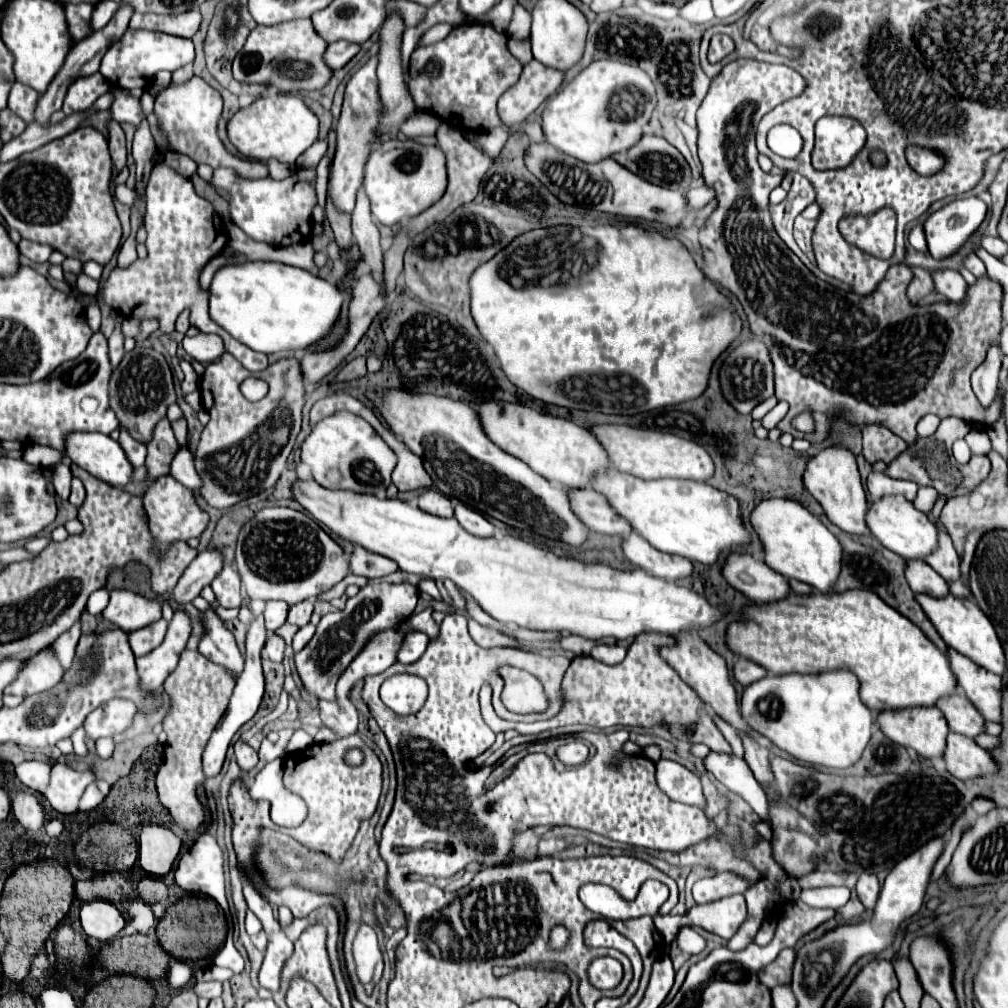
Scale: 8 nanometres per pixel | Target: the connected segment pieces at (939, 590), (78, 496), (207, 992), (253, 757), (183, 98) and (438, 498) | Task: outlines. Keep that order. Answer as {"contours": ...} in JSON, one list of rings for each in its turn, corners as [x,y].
{"contours":[[[[907,560],[905,578],[913,592],[923,592],[923,594],[929,594],[935,598],[949,594],[945,580],[925,560]]],[[[73,478],[71,482],[71,496],[69,496],[69,502],[71,504],[83,504],[85,500],[85,488],[83,488],[83,482],[79,478]]],[[[196,982],[193,984],[193,990],[199,998],[217,998],[221,996],[223,991],[222,983],[220,982]]],[[[237,740],[233,744],[233,748],[235,748],[235,758],[237,758],[241,770],[247,774],[257,764],[257,752],[243,740]]],[[[193,76],[189,82],[179,84],[179,86],[169,86],[165,88],[157,100],[155,100],[155,116],[159,120],[161,134],[167,140],[167,148],[175,152],[175,136],[191,136],[189,144],[185,144],[185,154],[189,154],[195,162],[199,164],[209,164],[213,170],[215,168],[235,168],[237,174],[243,178],[267,178],[269,170],[265,164],[255,162],[255,160],[243,160],[225,150],[217,136],[217,120],[221,116],[221,94],[211,88],[207,82],[201,78]]],[[[423,490],[421,492],[419,508],[427,514],[435,514],[435,516],[443,516],[443,518],[453,516],[453,504],[449,502],[449,498],[443,496],[441,492],[435,492],[435,490]]]]}

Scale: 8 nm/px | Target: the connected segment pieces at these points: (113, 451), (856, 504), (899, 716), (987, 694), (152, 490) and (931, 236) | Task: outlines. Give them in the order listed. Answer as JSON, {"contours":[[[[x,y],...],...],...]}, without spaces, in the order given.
{"contours":[[[[67,432],[63,438],[63,452],[73,464],[81,466],[95,478],[109,484],[131,482],[131,464],[123,448],[99,432]]],[[[841,444],[829,446],[807,460],[807,468],[803,472],[803,486],[805,490],[823,506],[825,516],[839,526],[841,530],[849,534],[869,534],[869,528],[865,524],[865,512],[867,512],[867,496],[861,486],[857,462],[851,450],[847,450]]],[[[901,708],[877,714],[879,728],[895,744],[915,748],[925,758],[943,754],[949,734],[945,716],[939,708]]],[[[947,648],[947,658],[951,664],[951,672],[957,678],[959,690],[963,688],[965,696],[971,704],[983,714],[985,720],[999,722],[1001,712],[1001,676],[981,668],[967,656],[957,650]]],[[[171,474],[159,476],[149,486],[149,490],[145,492],[145,498],[143,498],[143,506],[149,516],[149,530],[151,530],[153,538],[157,540],[159,550],[163,550],[169,542],[175,542],[175,540],[199,538],[209,524],[209,514],[205,510],[201,510],[201,506],[197,504],[195,492],[191,488],[183,486],[181,482],[177,482]]],[[[975,196],[957,198],[945,204],[941,210],[933,212],[923,222],[931,256],[941,260],[957,252],[957,248],[961,248],[969,240],[971,232],[975,232],[979,224],[985,220],[985,214],[985,202]]]]}

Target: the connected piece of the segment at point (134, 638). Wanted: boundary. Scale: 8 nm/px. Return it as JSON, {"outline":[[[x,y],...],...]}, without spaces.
{"outline":[[[161,618],[159,622],[145,626],[137,632],[129,632],[129,644],[135,656],[145,656],[147,652],[151,652],[153,648],[157,648],[167,632],[167,622]]]}

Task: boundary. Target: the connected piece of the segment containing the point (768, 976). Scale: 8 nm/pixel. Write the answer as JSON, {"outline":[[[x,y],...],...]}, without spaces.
{"outline":[[[785,948],[779,952],[779,956],[765,966],[759,972],[759,980],[767,986],[767,988],[775,988],[777,984],[787,984],[791,982],[791,966],[795,960],[795,950],[793,948]]]}

